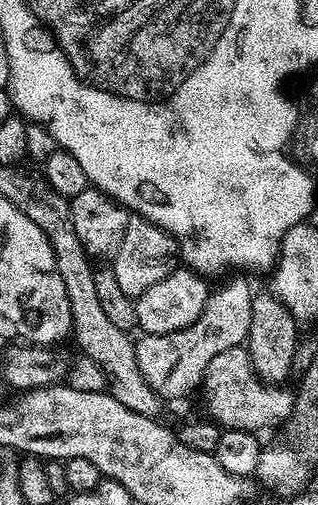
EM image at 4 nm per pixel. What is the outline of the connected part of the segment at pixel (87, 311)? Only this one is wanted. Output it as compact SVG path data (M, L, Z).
M55 189L49 190L49 195L45 195L45 203L33 203L33 215L31 221L43 229L43 233L49 239L65 239L65 243L56 243L53 246L55 253L55 265L59 277L63 277L63 285L67 289L67 301L71 305L71 317L73 318L72 338L77 338L77 343L81 346L81 353L86 359L93 359L101 366L106 376L111 380L111 393L127 409L139 413L143 417L157 419L160 416L163 400L160 395L156 395L149 387L149 383L139 373L137 358L134 351L134 340L126 332L121 331L117 326L103 314L103 309L99 302L99 296L95 293L95 270L91 262L90 255L85 252L83 245L79 241L79 233L75 233L75 225L71 225L71 209L69 200L64 199Z

